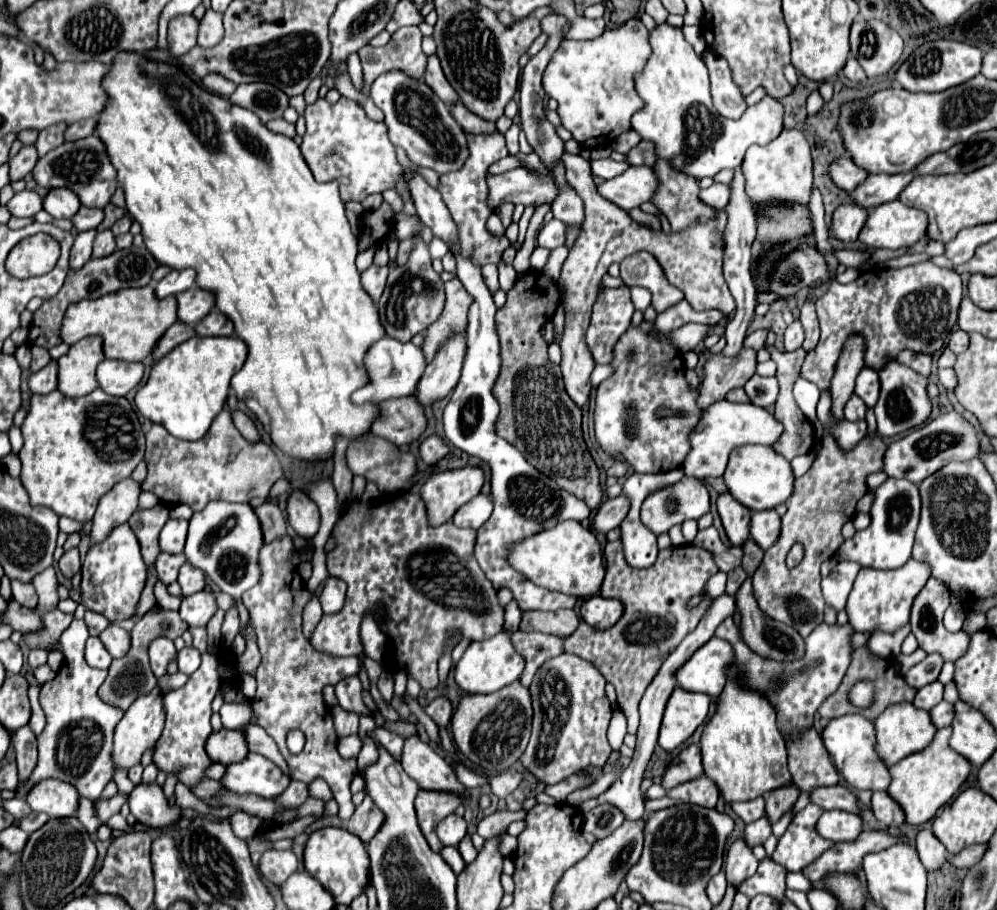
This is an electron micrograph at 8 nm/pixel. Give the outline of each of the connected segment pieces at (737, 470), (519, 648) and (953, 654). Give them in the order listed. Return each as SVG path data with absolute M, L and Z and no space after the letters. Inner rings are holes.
M746 444L732 450L728 468L722 478L728 492L752 512L770 510L776 508L778 504L784 504L790 498L794 486L794 474L790 462L782 458L778 452L774 452L772 446L760 446L760 444Z
M518 630L512 634L512 642L514 642L516 652L526 662L526 668L520 678L520 684L526 688L532 682L534 670L538 670L538 666L542 666L542 662L546 662L546 658L552 658L552 656L558 656L564 652L564 646L562 646L564 640L550 638L548 634L536 634L536 632L526 634L526 632Z
M930 578L926 582L926 586L922 588L922 592L918 594L918 598L914 600L910 624L912 624L912 634L916 636L922 650L926 650L928 654L938 652L944 660L954 662L956 658L960 658L966 652L968 634L950 634L950 632L946 632L946 628L942 626L942 614L948 606L950 606L950 590L946 590L946 586L942 582L938 582L936 578Z

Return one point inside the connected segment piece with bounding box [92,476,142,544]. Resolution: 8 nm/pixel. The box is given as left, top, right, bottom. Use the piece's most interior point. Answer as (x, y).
(117, 505)

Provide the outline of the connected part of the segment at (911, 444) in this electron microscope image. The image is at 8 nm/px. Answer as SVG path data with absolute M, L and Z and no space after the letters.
M948 412L930 420L926 426L910 432L898 442L892 442L886 448L882 470L892 478L910 478L910 482L920 484L924 478L938 472L942 466L950 462L968 462L978 454L980 454L978 428L970 424L962 414Z

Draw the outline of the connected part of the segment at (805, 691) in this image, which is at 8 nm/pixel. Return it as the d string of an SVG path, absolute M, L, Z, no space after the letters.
M726 618L726 622L722 622L716 628L716 636L718 636L718 632L724 632L726 640L732 644L734 656L736 656L736 666L742 672L742 678L744 678L746 686L752 686L754 690L760 690L764 696L768 696L768 700L772 700L772 704L776 704L778 716L780 716L778 726L780 726L782 732L790 730L792 734L798 734L814 722L814 714L816 714L818 706L832 692L836 692L836 688L840 686L840 682L844 678L844 672L846 672L846 668L850 666L850 660L852 660L854 628L850 624L844 624L844 626L820 624L806 638L806 656L798 662L774 662L774 660L764 660L762 656L756 656L742 642L740 630L734 624L732 618Z

